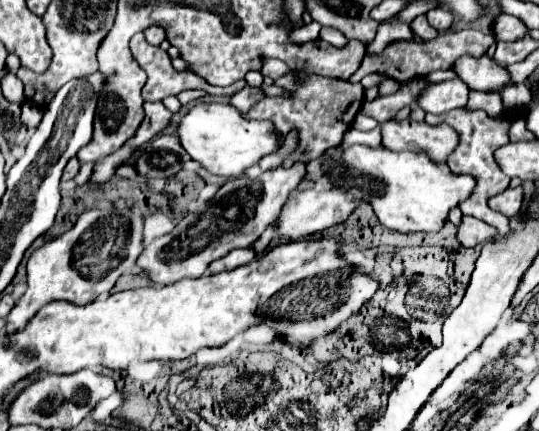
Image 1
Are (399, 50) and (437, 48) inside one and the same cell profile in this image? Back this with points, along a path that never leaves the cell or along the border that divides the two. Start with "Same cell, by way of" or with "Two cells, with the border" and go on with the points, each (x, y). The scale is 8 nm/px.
Same cell, by way of (418, 47)

